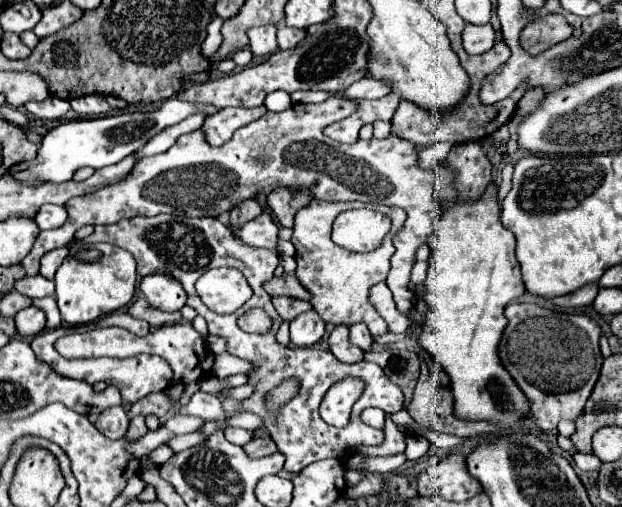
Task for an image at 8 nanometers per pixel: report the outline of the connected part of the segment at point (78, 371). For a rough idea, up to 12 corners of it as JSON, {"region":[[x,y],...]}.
{"region":[[71,328],[31,340],[39,360],[87,384],[117,386],[123,402],[163,392],[171,366],[151,354],[127,360],[67,359],[53,342]]}

